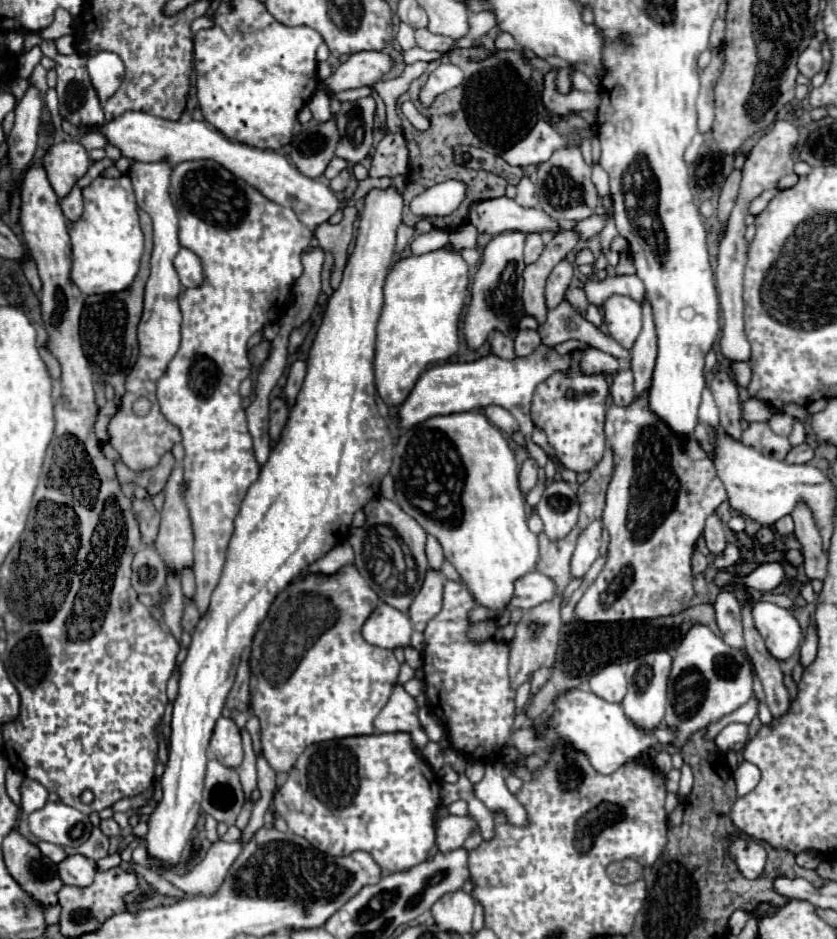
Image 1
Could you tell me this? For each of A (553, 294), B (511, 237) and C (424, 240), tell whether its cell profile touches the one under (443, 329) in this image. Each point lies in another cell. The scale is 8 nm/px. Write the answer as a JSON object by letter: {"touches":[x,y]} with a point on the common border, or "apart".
{"A":"apart","B":{"touches":[468,298]},"C":{"touches":[435,249]}}

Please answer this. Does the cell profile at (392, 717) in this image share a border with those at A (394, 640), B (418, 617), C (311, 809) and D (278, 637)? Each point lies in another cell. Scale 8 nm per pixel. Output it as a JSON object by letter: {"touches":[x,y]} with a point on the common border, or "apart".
{"A":"apart","B":"apart","C":{"touches":[406,735]},"D":{"touches":[382,708]}}

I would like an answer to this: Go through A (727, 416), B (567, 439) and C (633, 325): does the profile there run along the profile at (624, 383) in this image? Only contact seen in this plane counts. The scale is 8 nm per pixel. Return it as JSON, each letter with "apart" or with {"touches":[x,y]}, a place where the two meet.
{"A":"apart","B":{"touches":[608,390]},"C":"apart"}

